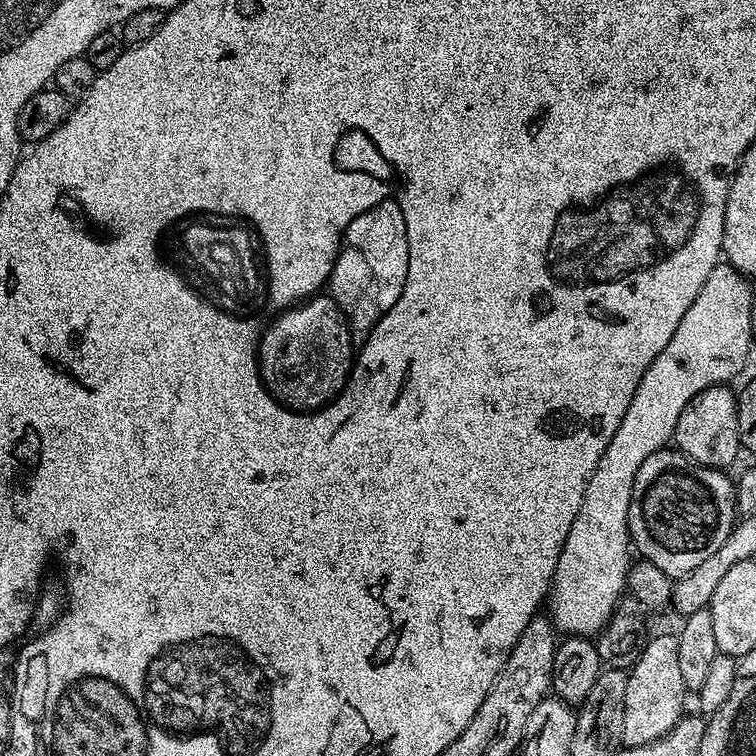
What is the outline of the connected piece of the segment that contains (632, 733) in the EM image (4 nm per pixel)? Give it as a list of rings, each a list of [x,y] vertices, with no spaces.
[[[656,636],[649,639],[638,662],[632,665],[626,682],[626,714],[624,715],[624,744],[637,748],[653,744],[675,728],[685,715],[682,670],[678,667],[678,642],[676,636]]]

